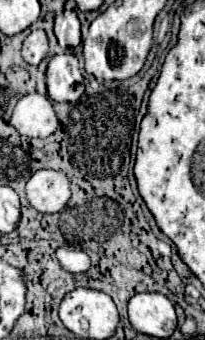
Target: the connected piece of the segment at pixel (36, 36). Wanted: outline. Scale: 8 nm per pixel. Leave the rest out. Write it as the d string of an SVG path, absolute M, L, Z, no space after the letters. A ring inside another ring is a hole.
M34 29L22 47L22 57L30 65L38 65L48 55L48 37L42 29Z

